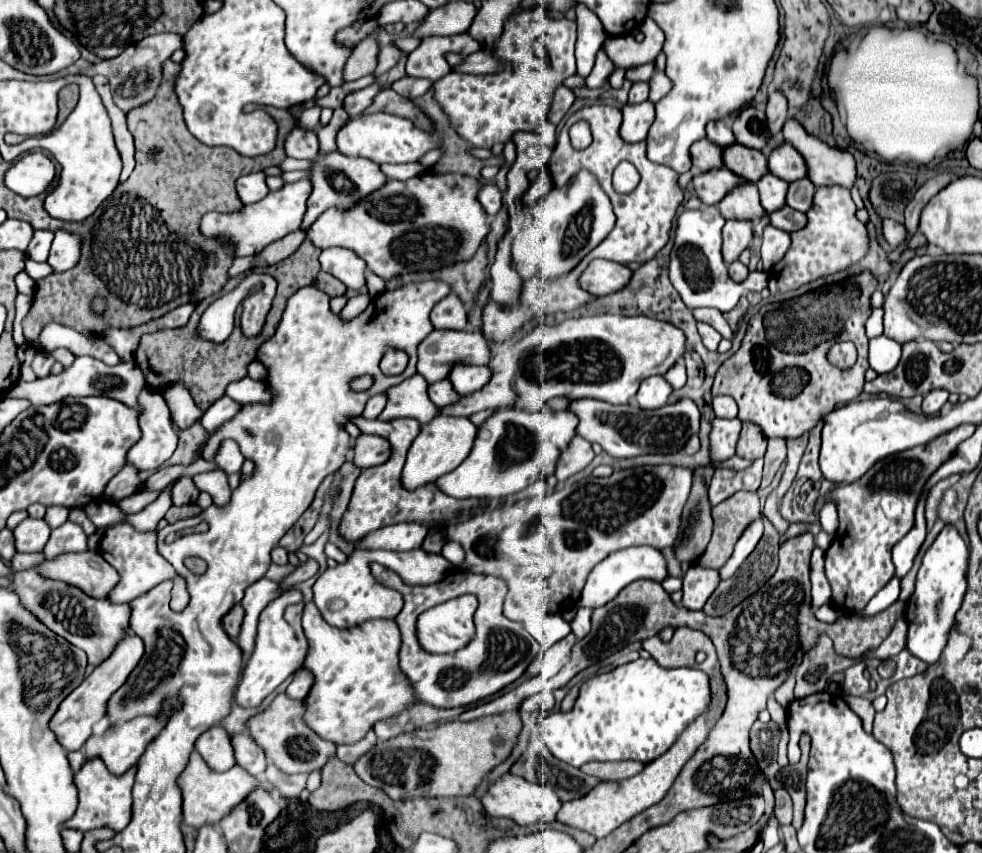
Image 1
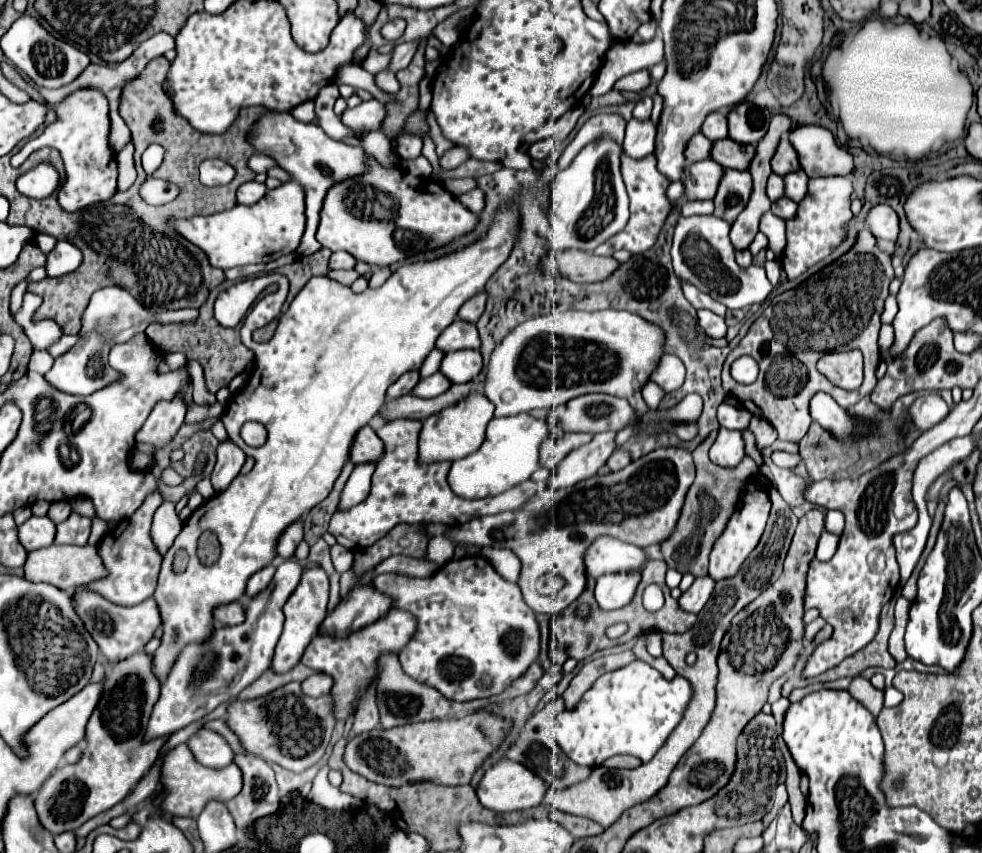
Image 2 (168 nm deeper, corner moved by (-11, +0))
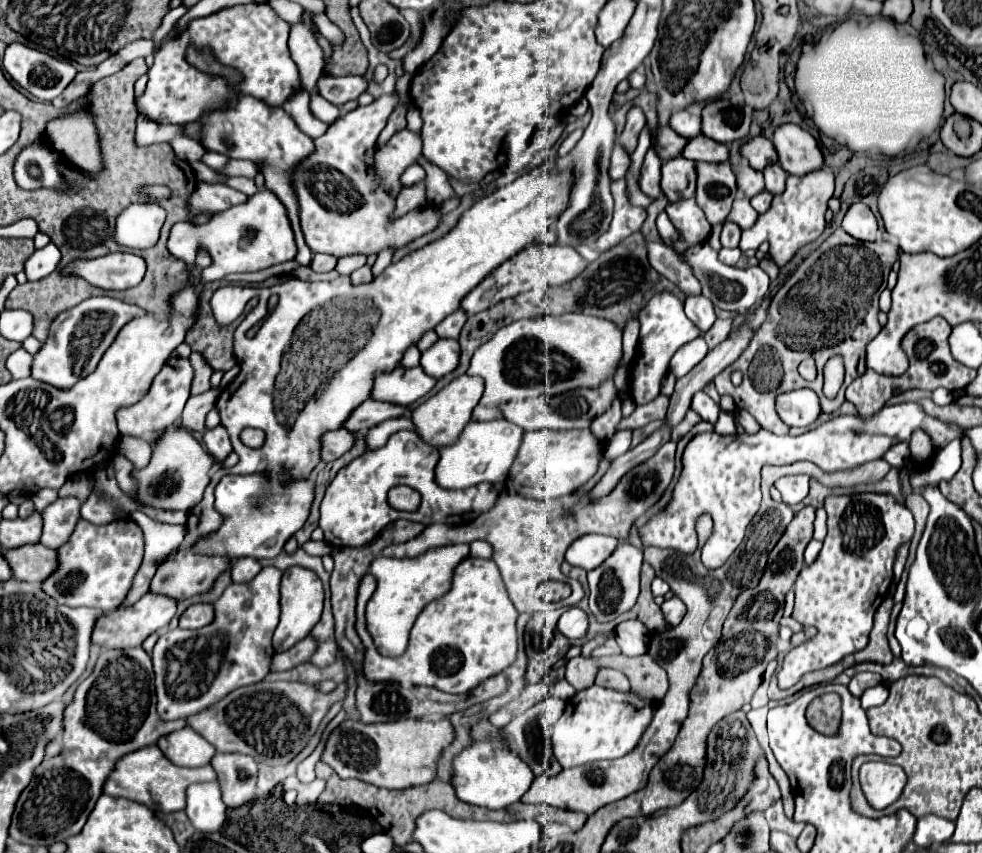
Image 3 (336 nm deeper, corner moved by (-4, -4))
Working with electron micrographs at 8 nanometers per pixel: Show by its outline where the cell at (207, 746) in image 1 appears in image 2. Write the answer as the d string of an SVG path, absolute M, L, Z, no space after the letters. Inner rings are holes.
M211 729L197 731L189 739L189 747L191 747L193 755L197 755L199 763L203 763L205 767L213 767L213 769L221 769L225 765L231 765L233 757L235 757L229 743Z

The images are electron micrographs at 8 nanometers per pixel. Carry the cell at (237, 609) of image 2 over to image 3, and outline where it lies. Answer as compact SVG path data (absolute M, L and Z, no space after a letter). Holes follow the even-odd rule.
M196 603L196 605L186 607L186 611L178 619L178 627L182 627L182 629L196 629L196 627L204 627L212 619L214 619L212 605Z

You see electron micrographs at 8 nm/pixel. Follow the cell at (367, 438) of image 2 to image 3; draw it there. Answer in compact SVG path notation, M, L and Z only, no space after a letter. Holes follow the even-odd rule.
M334 429L334 431L326 431L320 443L322 443L320 459L322 463L328 463L328 461L338 459L338 455L342 455L346 449L350 449L354 445L354 439L350 439L350 431Z

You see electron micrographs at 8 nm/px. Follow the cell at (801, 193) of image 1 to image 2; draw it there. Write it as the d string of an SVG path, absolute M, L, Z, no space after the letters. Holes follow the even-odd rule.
M797 171L797 173L785 175L783 179L785 179L785 197L793 199L795 203L799 203L807 195L809 177L805 175L805 171Z

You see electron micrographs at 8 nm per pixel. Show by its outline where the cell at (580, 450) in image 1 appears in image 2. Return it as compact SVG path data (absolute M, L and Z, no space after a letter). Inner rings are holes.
M565 433L561 439L547 439L541 447L541 465L549 469L557 469L559 463L575 449L593 439L591 433Z

